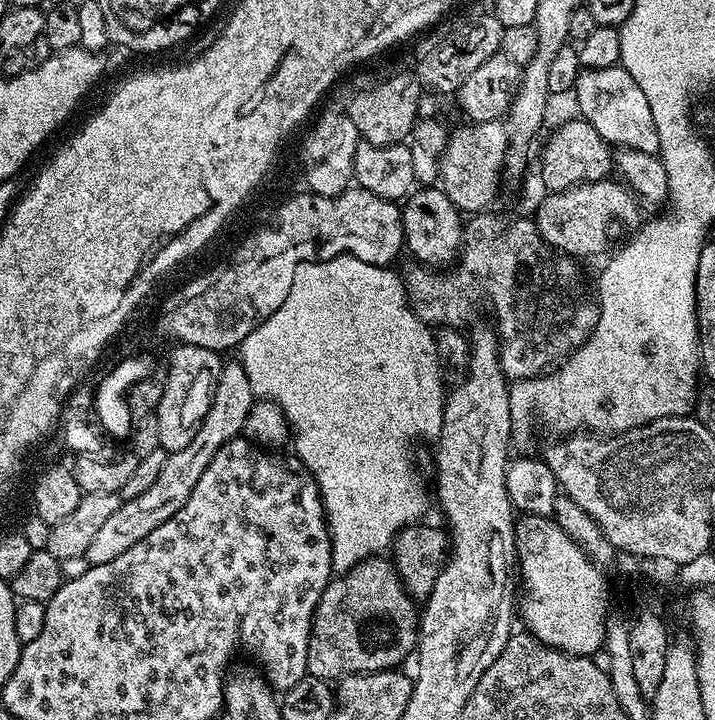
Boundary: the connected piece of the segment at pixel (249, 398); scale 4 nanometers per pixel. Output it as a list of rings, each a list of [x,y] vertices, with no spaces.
[[[239,362],[225,363],[216,380],[216,388],[212,391],[212,405],[204,416],[204,421],[196,429],[194,442],[190,442],[186,450],[178,450],[169,455],[166,466],[162,466],[162,474],[158,474],[154,486],[150,486],[146,494],[138,494],[138,498],[123,501],[120,508],[110,514],[110,518],[106,518],[106,523],[98,530],[94,542],[90,542],[90,546],[84,551],[83,559],[88,560],[89,565],[114,562],[118,554],[126,554],[130,546],[142,542],[142,538],[146,538],[150,530],[158,530],[158,526],[162,526],[166,518],[178,514],[178,510],[186,506],[194,486],[198,486],[198,478],[202,478],[202,472],[206,470],[206,466],[210,466],[210,458],[214,458],[214,454],[218,454],[218,450],[226,442],[237,439],[245,431],[253,403],[252,383],[244,365]]]

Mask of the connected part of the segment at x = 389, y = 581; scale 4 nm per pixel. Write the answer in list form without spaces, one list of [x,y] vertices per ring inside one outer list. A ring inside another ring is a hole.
[[[369,558],[329,583],[312,615],[308,675],[336,682],[351,673],[396,670],[418,648],[418,604],[408,597],[400,576],[384,561]]]

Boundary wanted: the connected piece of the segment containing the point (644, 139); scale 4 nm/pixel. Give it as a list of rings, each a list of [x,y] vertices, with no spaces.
[[[590,68],[581,71],[576,79],[574,97],[580,107],[579,115],[598,130],[598,134],[605,142],[629,148],[630,150],[644,151],[646,154],[657,155],[660,150],[658,134],[654,126],[654,118],[650,114],[650,102],[646,102],[646,94],[638,87],[638,82],[630,78],[625,68]]]

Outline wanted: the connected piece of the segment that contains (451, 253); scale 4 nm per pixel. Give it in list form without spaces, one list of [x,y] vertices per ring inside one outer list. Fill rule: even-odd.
[[[420,186],[403,201],[404,243],[413,261],[433,270],[443,269],[457,259],[462,248],[462,213],[439,186]],[[452,260],[452,261],[451,261]]]

